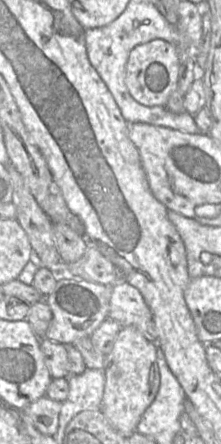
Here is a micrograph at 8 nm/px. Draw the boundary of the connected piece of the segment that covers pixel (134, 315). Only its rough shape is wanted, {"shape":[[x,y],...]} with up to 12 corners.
{"shape":[[111,287],[108,318],[157,342],[153,315],[137,288]]}

